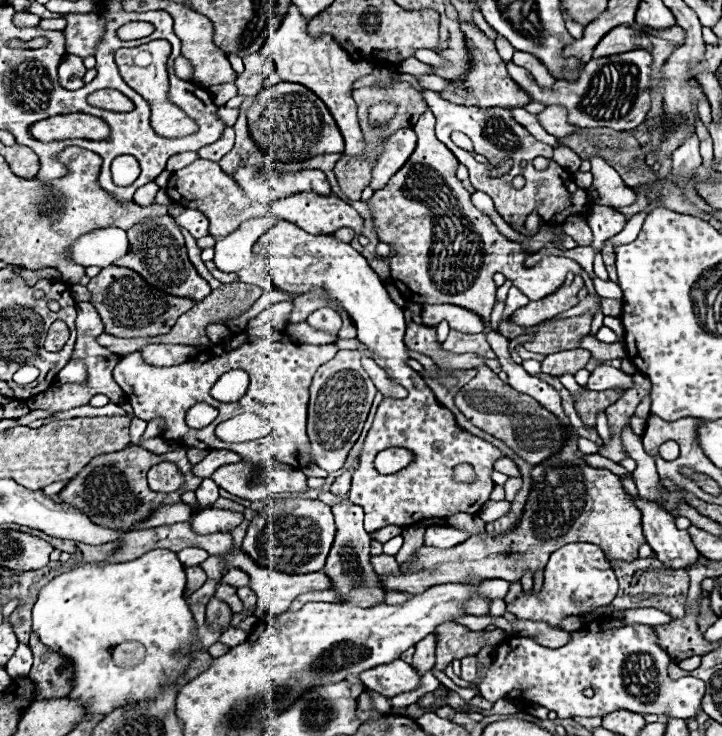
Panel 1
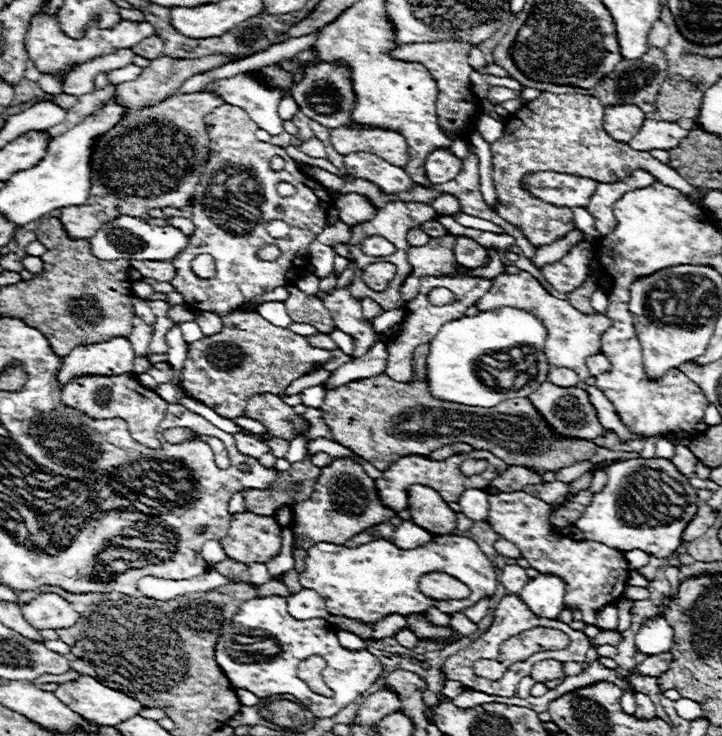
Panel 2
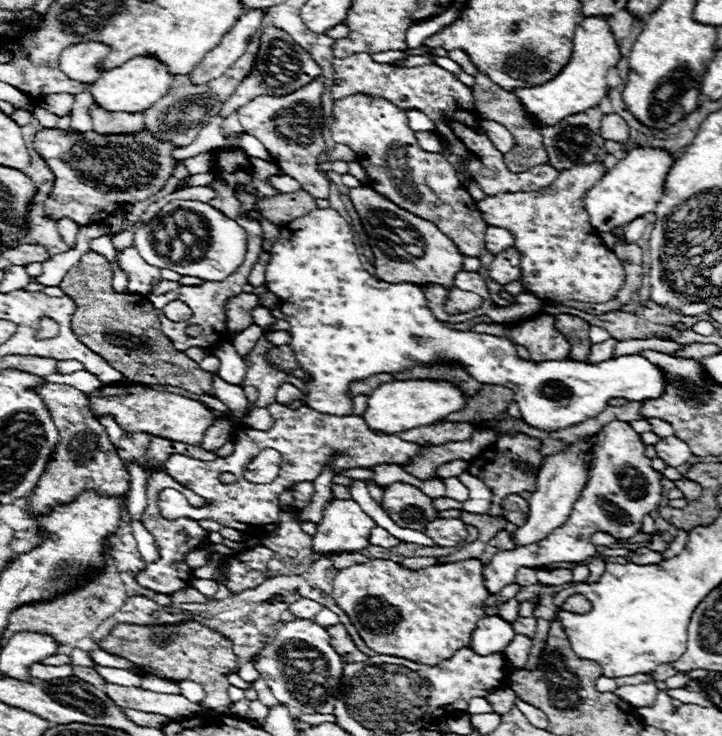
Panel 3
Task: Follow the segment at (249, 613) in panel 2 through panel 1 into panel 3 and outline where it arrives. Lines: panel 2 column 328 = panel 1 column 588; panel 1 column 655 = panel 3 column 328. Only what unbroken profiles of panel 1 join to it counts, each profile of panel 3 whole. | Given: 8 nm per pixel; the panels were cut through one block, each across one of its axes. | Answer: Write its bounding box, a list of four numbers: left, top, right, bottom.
[254,620,344,714]

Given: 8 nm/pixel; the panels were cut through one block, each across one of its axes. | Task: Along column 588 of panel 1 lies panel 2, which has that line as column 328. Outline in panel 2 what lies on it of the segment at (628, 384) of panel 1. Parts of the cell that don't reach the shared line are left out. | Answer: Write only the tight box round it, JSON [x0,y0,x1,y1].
[322,342,388,390]

